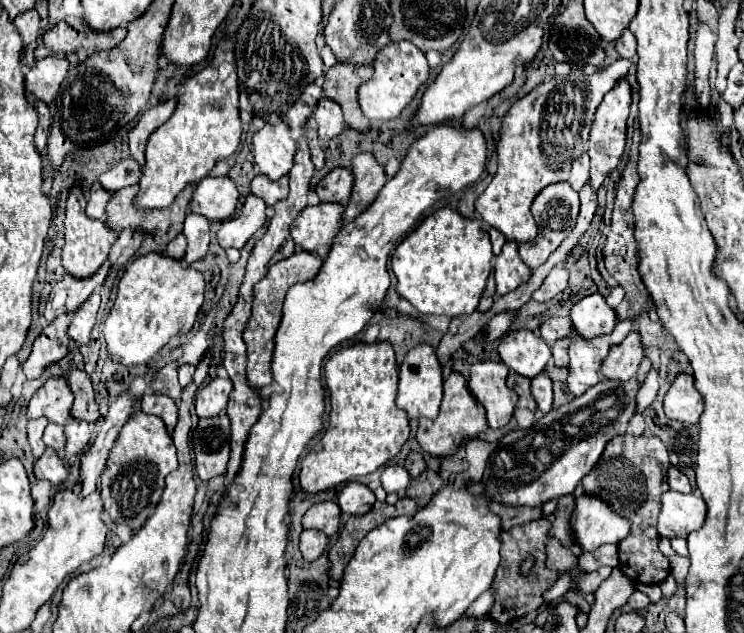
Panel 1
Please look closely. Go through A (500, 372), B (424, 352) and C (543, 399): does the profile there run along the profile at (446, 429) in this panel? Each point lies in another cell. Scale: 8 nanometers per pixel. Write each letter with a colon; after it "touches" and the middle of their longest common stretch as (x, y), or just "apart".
A: touches (479, 403)
B: touches (439, 406)
C: apart

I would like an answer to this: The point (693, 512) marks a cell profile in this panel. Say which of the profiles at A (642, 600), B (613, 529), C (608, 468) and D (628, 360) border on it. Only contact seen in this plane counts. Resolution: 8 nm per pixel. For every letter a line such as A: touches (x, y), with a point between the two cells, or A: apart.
A: apart
B: apart
C: touches (659, 512)
D: apart

